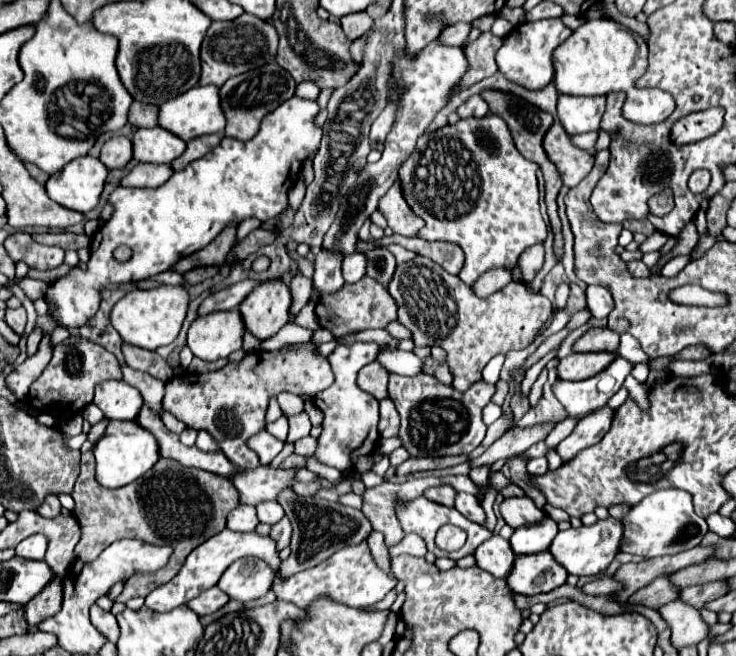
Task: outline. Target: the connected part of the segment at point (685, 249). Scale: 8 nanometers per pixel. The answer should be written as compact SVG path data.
M689 222L689 226L685 226L685 230L679 234L679 244L671 250L671 254L667 254L661 262L659 262L659 266L655 266L655 268L651 268L653 272L659 272L659 268L671 258L671 256L677 256L677 254L691 254L691 250L693 250L693 246L697 244L697 240L699 240L699 234L697 234L697 230L695 230L695 224L693 222Z

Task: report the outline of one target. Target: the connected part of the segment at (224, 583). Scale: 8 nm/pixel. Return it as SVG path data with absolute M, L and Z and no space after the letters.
M241 558L225 570L219 588L237 602L251 602L263 598L273 582L273 570L257 558Z

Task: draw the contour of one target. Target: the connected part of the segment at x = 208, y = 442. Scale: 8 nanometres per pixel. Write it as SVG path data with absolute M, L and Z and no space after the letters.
M199 430L199 436L197 436L195 446L197 446L199 450L221 450L219 444L215 442L215 438L213 438L209 432L205 432L205 430Z

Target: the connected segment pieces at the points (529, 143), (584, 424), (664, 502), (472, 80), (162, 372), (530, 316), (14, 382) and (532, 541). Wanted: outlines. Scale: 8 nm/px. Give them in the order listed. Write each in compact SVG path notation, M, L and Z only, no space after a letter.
M491 90L491 92L483 92L483 94L485 94L483 100L489 104L491 114L497 114L497 116L501 116L507 122L507 126L509 126L509 130L513 134L517 150L525 158L529 158L531 162L539 164L539 168L541 168L541 172L545 176L545 204L547 204L547 214L549 214L551 230L555 234L553 250L555 250L555 256L561 260L563 258L563 234L561 234L561 220L559 220L559 214L557 214L557 194L559 194L563 182L561 182L561 174L557 174L553 162L549 162L549 158L545 154L545 148L543 148L543 138L545 138L549 126L553 124L553 116L547 114L547 112L543 112L543 110L539 110L539 108L535 108L535 106L531 106L531 104L527 104L527 102L523 102L523 100L519 100L519 98L515 98L515 96L503 94L503 92L493 92Z
M603 406L601 410L595 410L593 414L585 416L575 426L575 430L557 446L557 452L561 454L563 462L571 460L579 450L597 444L609 430L611 420L613 420L613 410L609 406Z
M677 488L657 490L649 494L647 498L643 498L623 518L623 526L625 526L625 538L623 538L621 550L639 554L643 558L677 554L677 552L695 548L709 530L705 526L705 518L695 514L691 494L685 490L677 490Z
M483 32L475 42L467 44L465 54L469 60L469 72L463 78L463 90L497 72L495 52L499 50L501 44L503 44L503 40L493 36L491 32Z
M123 344L123 356L125 356L127 366L131 366L135 370L141 370L141 372L147 372L147 374L151 374L151 376L155 376L163 382L169 382L169 378L175 376L173 368L157 352Z
M415 256L413 260L397 266L387 290L399 306L399 322L413 332L415 346L441 346L447 352L453 386L457 390L467 390L473 382L481 380L481 370L495 354L507 354L509 350L521 350L529 346L553 314L551 302L543 294L531 292L521 282L511 282L489 298L477 298L473 290L461 282L459 276L449 274L427 256Z
M43 336L39 350L31 358L27 358L23 364L13 368L5 378L7 388L17 396L17 400L27 398L27 390L31 382L45 370L49 360L51 360L51 342L49 342L49 336Z
M545 516L541 522L531 526L521 526L511 536L511 548L517 556L521 554L537 554L547 552L553 538L557 536L557 522L553 522L549 516Z

